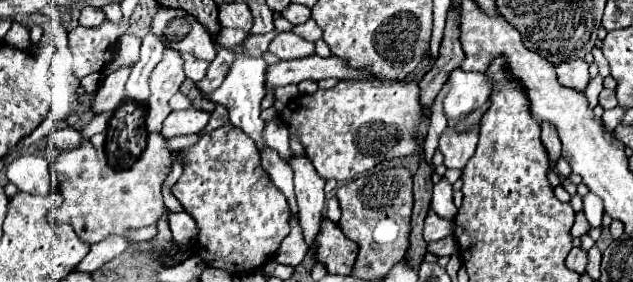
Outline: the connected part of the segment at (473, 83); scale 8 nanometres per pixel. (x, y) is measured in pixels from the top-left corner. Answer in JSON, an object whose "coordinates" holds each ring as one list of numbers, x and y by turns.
{"coordinates":[[458,69,450,73,450,85,452,89,444,99,444,113,450,121,466,119,490,99,490,91,484,89,484,73,468,73]]}

